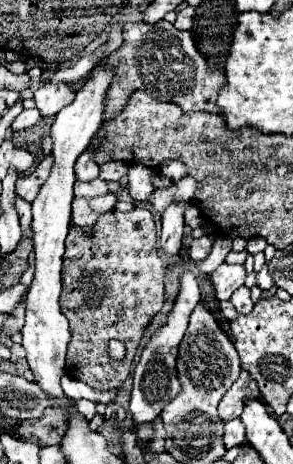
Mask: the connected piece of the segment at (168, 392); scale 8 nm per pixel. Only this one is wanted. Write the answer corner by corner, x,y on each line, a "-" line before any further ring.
185,270
181,276
181,292
175,300
173,312
167,316
167,324
161,326
153,336
151,342
145,346
141,360
135,366
133,372
133,390
131,390
131,400
129,400
129,412
133,414
135,424
141,422
153,422
159,412
163,410
163,406
167,402
171,402
177,394
179,394
179,380
177,380
177,372
175,372
175,356
177,356
177,346
181,342
181,338
185,336
187,330
187,322
189,322
189,314
193,312
193,308
199,304
201,294
199,294
199,284
193,276
193,272

